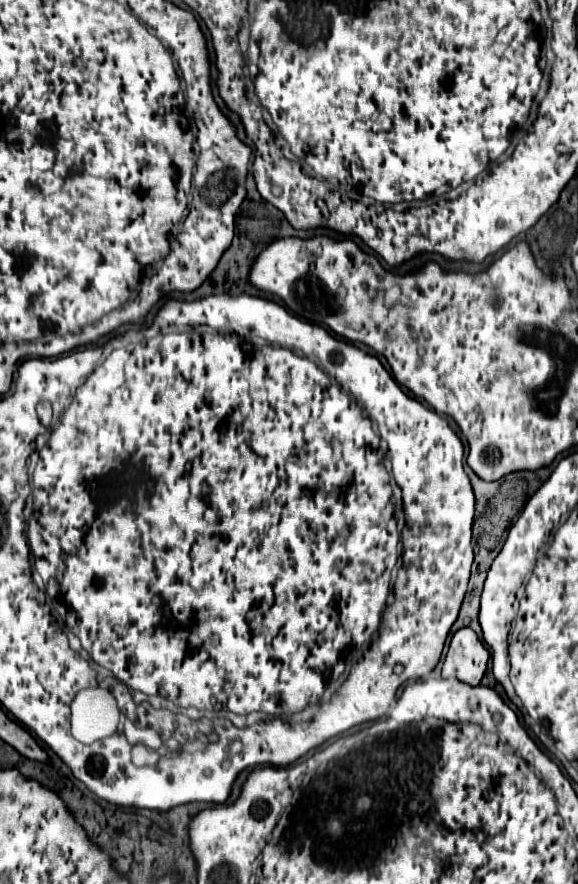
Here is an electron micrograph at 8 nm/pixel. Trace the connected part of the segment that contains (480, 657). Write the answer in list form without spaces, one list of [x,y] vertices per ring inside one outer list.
[[[463,627],[449,643],[449,651],[443,661],[443,677],[455,677],[469,685],[479,685],[487,669],[487,659],[489,651],[483,647],[477,633]]]

